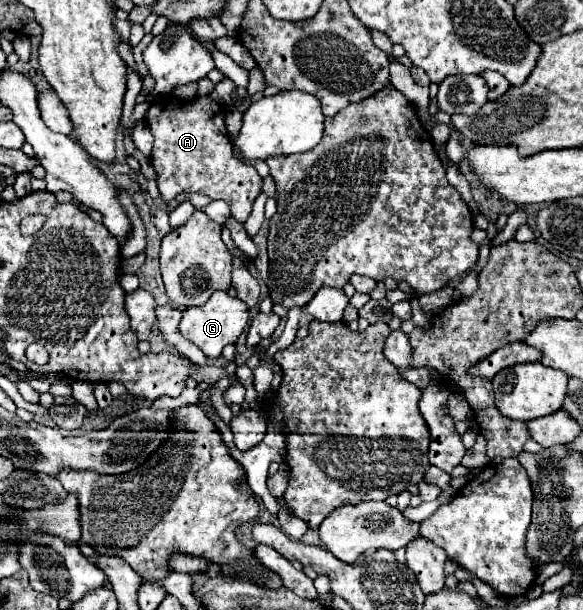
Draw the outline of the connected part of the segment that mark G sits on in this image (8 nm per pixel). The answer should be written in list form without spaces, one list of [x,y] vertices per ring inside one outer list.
[[[215,292],[203,306],[193,306],[183,312],[183,318],[179,322],[179,330],[189,342],[199,346],[205,352],[205,356],[217,358],[217,356],[221,356],[221,350],[227,344],[237,342],[243,328],[247,326],[247,318],[249,318],[247,306],[241,300],[229,296],[227,292]]]

